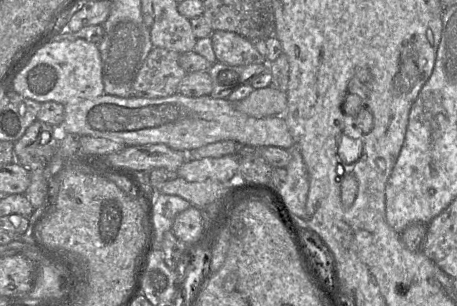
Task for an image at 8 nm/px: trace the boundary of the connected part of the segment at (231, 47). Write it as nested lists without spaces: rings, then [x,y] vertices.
[[[213,31],[211,36],[212,47],[217,61],[231,66],[262,64],[266,59],[256,50],[253,41],[228,31]]]

